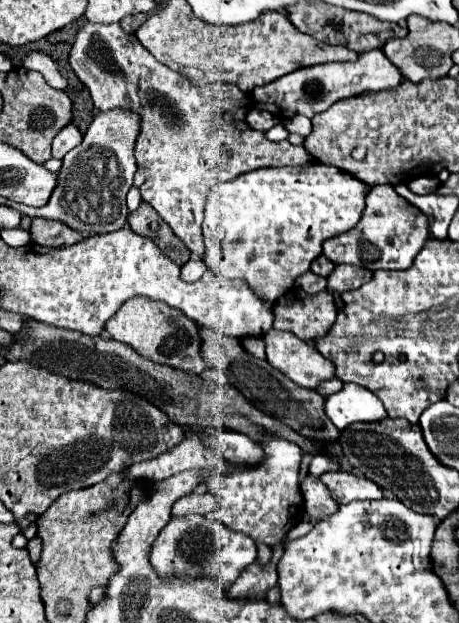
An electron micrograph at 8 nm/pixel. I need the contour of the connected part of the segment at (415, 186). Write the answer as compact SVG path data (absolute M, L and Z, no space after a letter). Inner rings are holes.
M417 177L407 187L417 195L427 195L439 187L439 179L437 177L435 179L433 177Z

